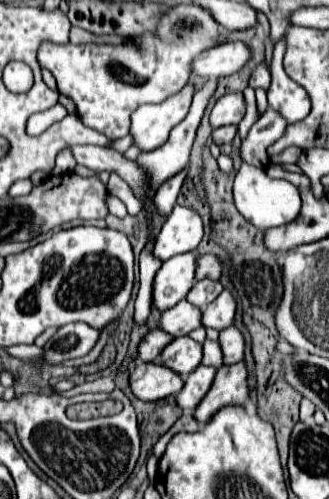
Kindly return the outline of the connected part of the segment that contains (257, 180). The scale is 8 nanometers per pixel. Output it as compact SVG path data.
M242 163L234 179L234 205L248 223L258 229L270 229L286 225L298 217L300 193L290 181L272 179L262 167L250 167L248 163Z

